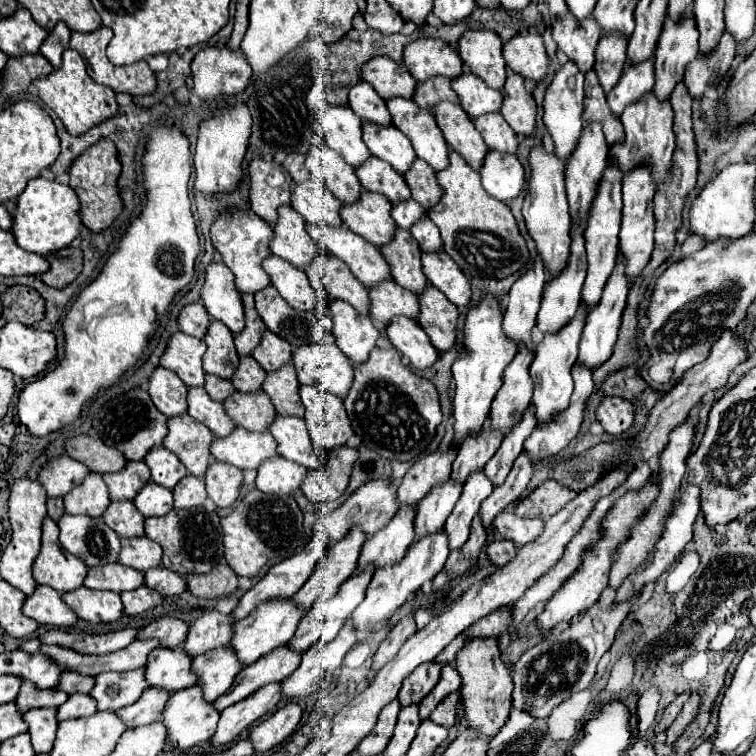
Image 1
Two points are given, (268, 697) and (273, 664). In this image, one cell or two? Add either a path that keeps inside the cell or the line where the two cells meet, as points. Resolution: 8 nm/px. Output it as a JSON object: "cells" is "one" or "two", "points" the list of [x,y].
{"cells":"two","points":[[230,706],[240,703],[241,700],[248,699],[250,695],[253,695],[253,692],[260,691],[262,687],[272,683],[282,683]]}

